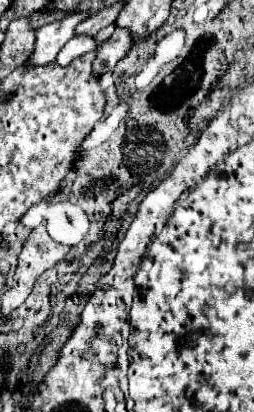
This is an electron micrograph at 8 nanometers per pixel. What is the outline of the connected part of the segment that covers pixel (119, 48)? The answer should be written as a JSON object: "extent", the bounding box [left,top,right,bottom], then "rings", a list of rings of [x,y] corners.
{"extent":[93,28,131,76],"rings":[[[117,28],[115,34],[97,48],[97,56],[93,62],[93,72],[95,76],[103,76],[107,68],[115,68],[115,64],[129,52],[131,48],[131,38],[129,32],[123,28]]]}

